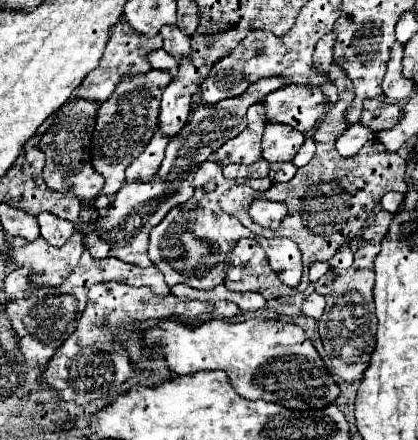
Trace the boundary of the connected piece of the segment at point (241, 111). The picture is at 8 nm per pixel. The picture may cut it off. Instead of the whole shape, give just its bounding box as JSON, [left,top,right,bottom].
[84,79,286,267]

